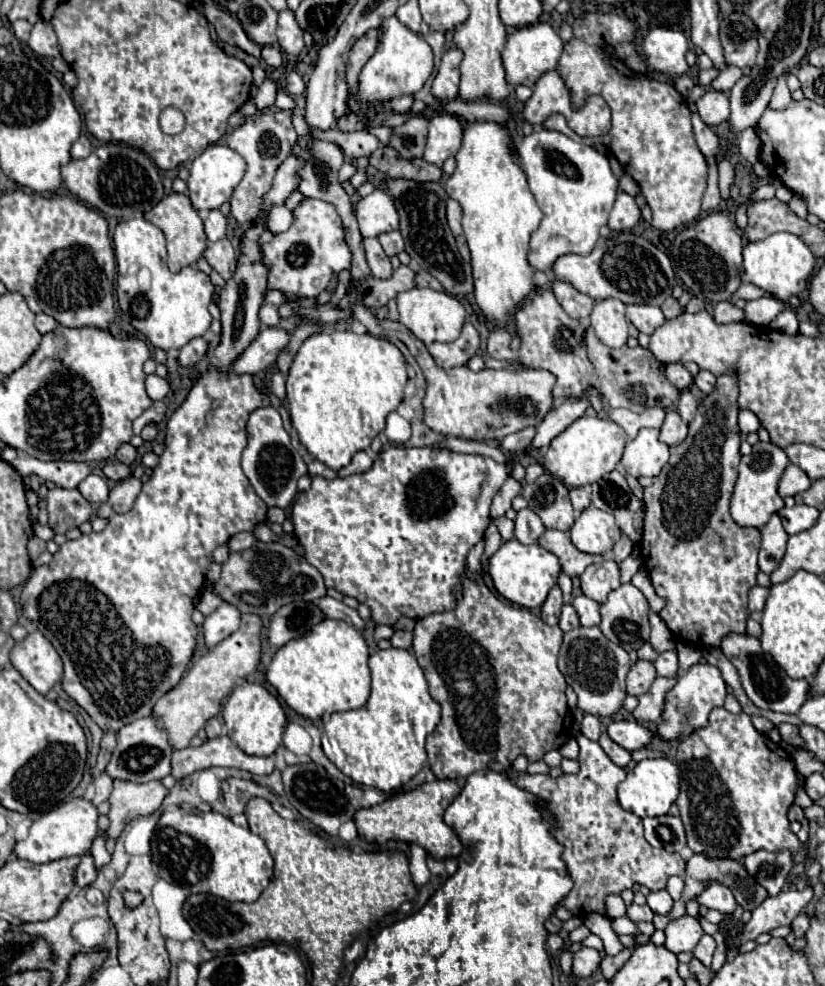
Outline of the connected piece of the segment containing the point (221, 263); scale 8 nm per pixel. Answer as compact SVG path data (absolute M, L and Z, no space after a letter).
M219 239L215 243L209 243L203 257L207 259L207 263L223 277L223 279L229 279L235 271L235 249L231 245L229 239Z

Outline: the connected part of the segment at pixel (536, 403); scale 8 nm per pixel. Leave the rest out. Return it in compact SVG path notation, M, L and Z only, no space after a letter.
M343 297L339 307L351 307L353 317L359 319L367 331L375 337L397 337L409 349L409 353L419 363L425 375L425 399L423 399L423 423L437 435L443 437L459 437L467 441L497 441L511 433L517 433L525 427L535 427L551 409L553 397L551 389L555 385L555 377L543 369L481 369L471 371L467 365L441 369L435 365L433 357L427 353L427 347L401 323L397 321L379 321L371 311L361 305L355 305L353 297Z

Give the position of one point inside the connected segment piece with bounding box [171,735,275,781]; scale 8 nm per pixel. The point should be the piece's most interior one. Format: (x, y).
(221, 752)

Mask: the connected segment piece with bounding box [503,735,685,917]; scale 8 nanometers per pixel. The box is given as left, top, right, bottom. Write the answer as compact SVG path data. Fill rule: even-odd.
M577 737L579 743L579 773L561 775L555 781L547 775L515 775L511 769L503 773L521 789L537 795L539 803L549 809L555 823L551 835L563 845L561 859L573 879L571 893L559 903L575 917L587 917L589 913L607 911L607 897L621 895L635 883L649 887L651 891L661 891L671 875L681 875L685 871L685 861L679 853L669 853L665 849L651 847L643 837L643 823L637 815L627 813L617 801L617 785L625 779L625 771L617 767L599 743L587 737Z

